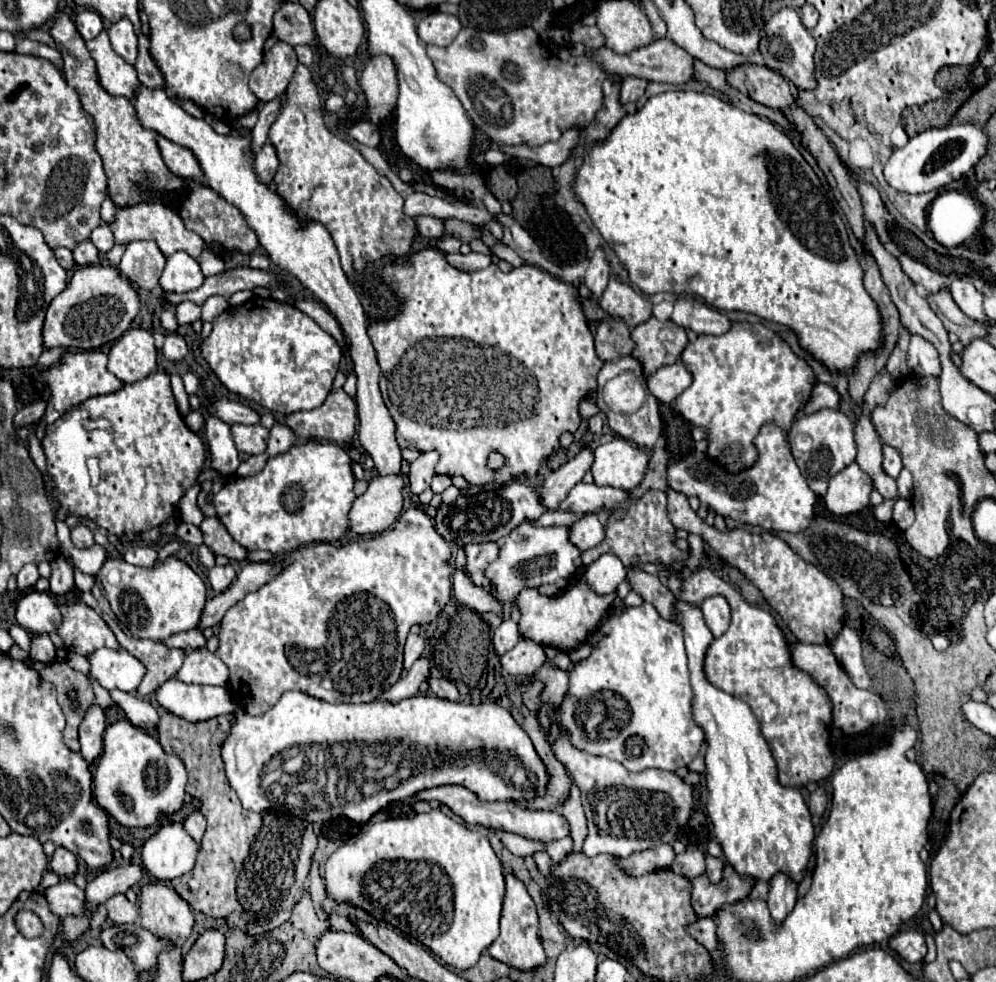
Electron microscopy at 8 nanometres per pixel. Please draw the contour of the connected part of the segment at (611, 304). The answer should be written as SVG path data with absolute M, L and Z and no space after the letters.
M615 274L609 278L609 284L601 294L599 304L603 310L607 310L609 316L623 318L629 328L635 328L637 324L649 320L653 306L645 294L637 294L629 284L623 284Z

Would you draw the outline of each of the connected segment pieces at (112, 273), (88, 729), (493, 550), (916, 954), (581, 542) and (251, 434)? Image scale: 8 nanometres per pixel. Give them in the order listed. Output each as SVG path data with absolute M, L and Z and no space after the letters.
M99 264L77 268L67 288L53 298L43 324L45 348L77 348L93 350L105 342L117 340L141 310L141 300L133 284L125 280L117 268Z
M91 706L79 726L81 754L87 762L93 762L103 752L103 734L105 734L105 714L101 706Z
M485 542L485 544L467 544L465 554L467 554L467 568L471 572L471 580L475 586L489 586L489 578L485 576L485 568L497 560L499 546L497 542Z
M905 930L891 938L891 948L907 962L921 962L927 954L925 936L917 930Z
M585 514L569 526L569 540L579 550L589 550L605 538L605 526L597 514Z
M233 424L231 426L233 438L235 438L235 446L239 452L247 452L247 454L263 454L267 448L267 440L269 440L269 430L261 424L255 426L245 426L245 424Z

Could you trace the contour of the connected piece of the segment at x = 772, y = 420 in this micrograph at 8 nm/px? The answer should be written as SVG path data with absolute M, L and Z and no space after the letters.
M733 322L733 326L731 326L725 334L721 334L721 336L705 336L705 334L701 334L701 336L697 336L693 342L689 342L689 344L685 346L685 350L681 352L681 362L685 364L685 368L689 368L689 372L691 372L691 376L693 376L693 382L691 382L691 386L675 400L673 410L675 410L677 414L681 414L689 424L707 430L707 438L705 438L705 440L707 440L707 448L705 448L705 454L707 454L707 458L719 462L727 472L743 472L745 468L749 468L749 464L757 464L757 448L753 448L753 440L757 438L757 432L761 430L761 426L773 424L773 426L781 428L783 432L789 432L793 420L797 418L797 414L801 412L801 408L809 402L813 384L817 384L817 376L815 376L813 368L807 364L807 360L801 358L801 356L797 356L797 354L791 350L791 346L781 338L779 332L775 332L775 330L767 328L767 326L763 326L761 322L757 322L757 324L751 324L751 322Z

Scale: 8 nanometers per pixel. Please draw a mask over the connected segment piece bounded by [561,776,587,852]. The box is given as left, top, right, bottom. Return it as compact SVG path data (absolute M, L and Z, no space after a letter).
M569 776L571 780L571 790L569 790L569 800L563 804L561 814L565 816L567 824L569 824L569 832L573 838L573 852L579 852L585 836L587 836L587 818L581 806L581 792L577 788L577 784L573 784L573 776Z

